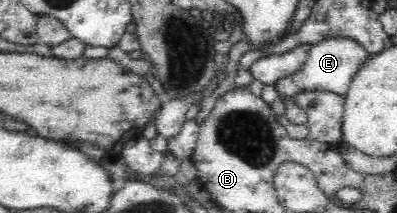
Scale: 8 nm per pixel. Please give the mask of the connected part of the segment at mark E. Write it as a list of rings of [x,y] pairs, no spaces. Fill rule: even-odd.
[[[345,35],[328,36],[319,43],[307,47],[307,61],[301,64],[299,71],[293,71],[289,75],[281,76],[275,81],[274,87],[279,97],[291,97],[303,89],[320,89],[320,91],[331,91],[339,95],[347,94],[351,77],[355,75],[358,65],[367,59],[368,52],[351,37]]]

